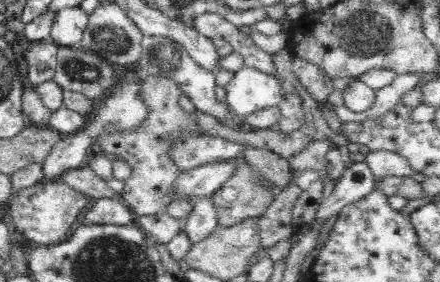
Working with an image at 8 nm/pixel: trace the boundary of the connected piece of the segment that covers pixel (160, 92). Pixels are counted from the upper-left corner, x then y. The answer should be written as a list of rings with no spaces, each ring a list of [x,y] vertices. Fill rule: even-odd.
[[[147,75],[141,79],[141,90],[139,90],[139,93],[141,93],[141,101],[149,109],[146,120],[136,128],[127,128],[126,130],[106,129],[99,134],[97,144],[101,150],[115,155],[117,158],[122,158],[132,166],[132,174],[125,180],[125,188],[120,196],[120,200],[130,208],[131,212],[140,217],[164,210],[165,206],[172,199],[174,184],[177,182],[178,175],[185,170],[175,164],[170,152],[173,147],[195,138],[195,134],[199,134],[200,128],[195,114],[187,112],[179,105],[179,97],[183,92],[175,79],[168,76]]]

